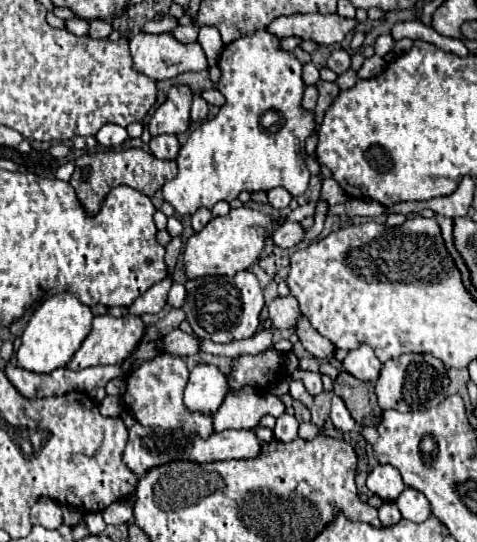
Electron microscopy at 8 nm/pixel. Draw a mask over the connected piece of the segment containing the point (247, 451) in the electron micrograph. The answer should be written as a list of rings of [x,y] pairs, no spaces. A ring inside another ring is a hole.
[[[136,423],[130,429],[128,445],[124,449],[124,463],[130,467],[130,471],[138,477],[142,477],[146,471],[166,465],[170,461],[194,461],[194,463],[206,463],[206,461],[228,461],[228,459],[252,459],[262,451],[264,441],[260,441],[250,429],[240,431],[222,431],[212,433],[208,439],[198,437],[196,433],[186,433],[184,429],[158,429],[158,427],[144,427]]]

